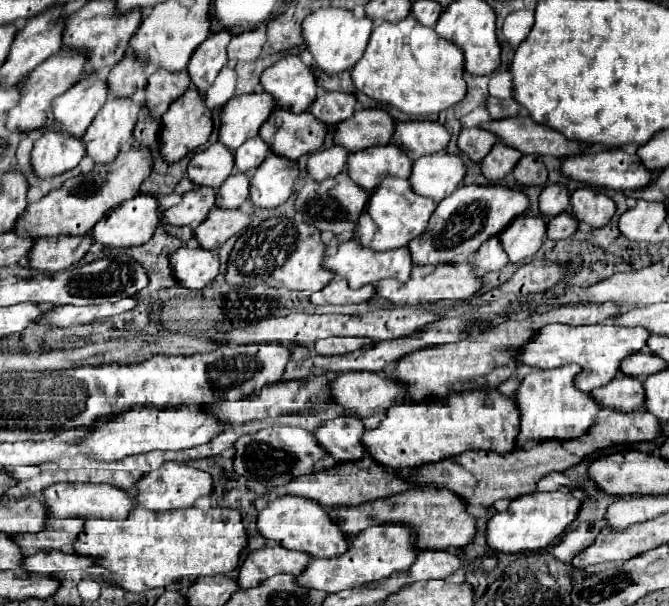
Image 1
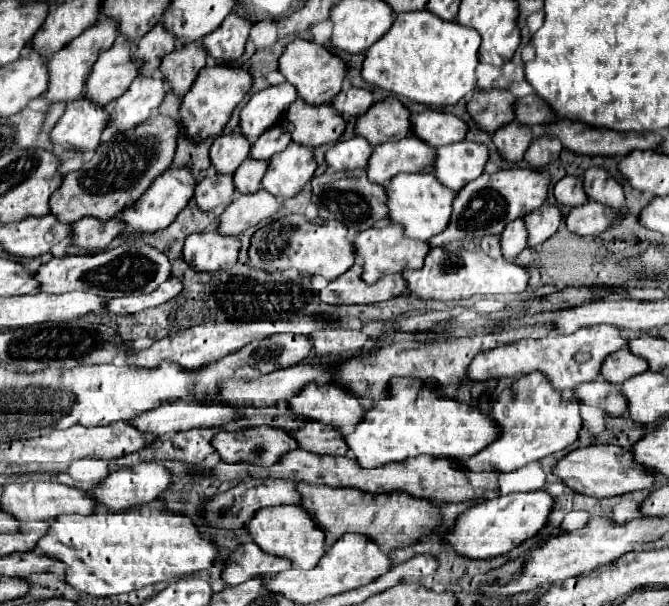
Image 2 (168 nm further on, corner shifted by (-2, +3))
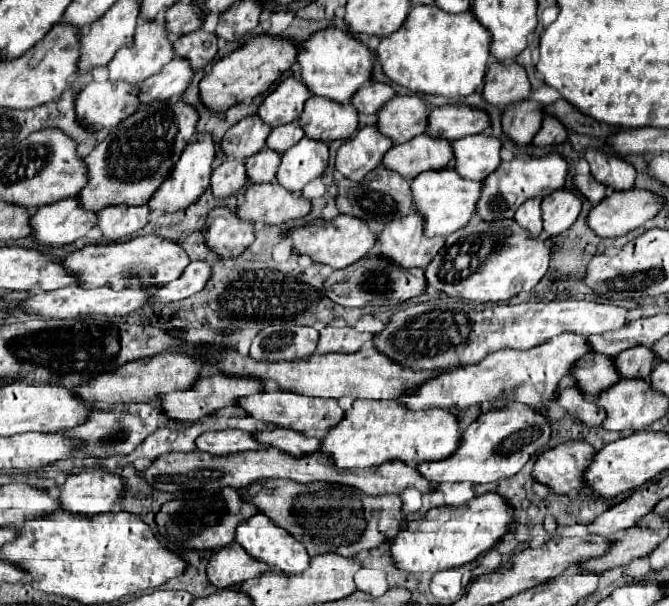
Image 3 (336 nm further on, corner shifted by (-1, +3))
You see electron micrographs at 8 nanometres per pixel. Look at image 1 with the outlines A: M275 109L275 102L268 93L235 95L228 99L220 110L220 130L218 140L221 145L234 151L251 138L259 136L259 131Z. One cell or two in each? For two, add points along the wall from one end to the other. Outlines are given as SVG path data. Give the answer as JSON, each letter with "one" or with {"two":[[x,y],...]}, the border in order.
{"A":"one"}

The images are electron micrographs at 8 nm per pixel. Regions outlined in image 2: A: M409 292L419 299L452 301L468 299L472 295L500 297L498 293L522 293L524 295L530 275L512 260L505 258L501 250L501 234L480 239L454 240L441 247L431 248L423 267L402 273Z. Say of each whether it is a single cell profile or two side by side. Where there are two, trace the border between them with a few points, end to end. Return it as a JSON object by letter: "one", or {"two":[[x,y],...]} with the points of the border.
{"A":"one"}

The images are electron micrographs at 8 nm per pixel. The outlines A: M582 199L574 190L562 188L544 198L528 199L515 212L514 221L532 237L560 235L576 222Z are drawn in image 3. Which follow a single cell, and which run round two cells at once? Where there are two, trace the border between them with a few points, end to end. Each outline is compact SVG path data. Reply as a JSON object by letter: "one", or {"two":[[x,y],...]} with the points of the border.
{"A":{"two":[[542,198],[540,211],[541,226],[543,228],[541,233],[543,236]]}}

